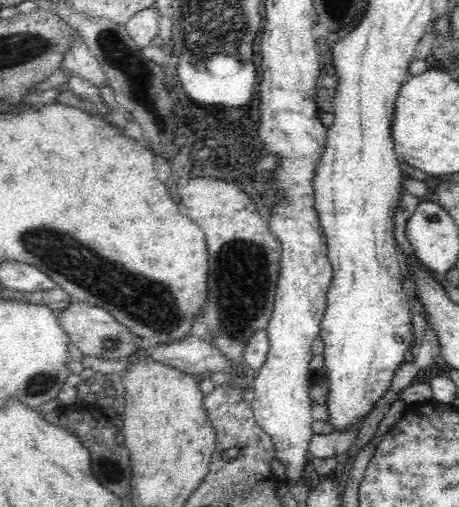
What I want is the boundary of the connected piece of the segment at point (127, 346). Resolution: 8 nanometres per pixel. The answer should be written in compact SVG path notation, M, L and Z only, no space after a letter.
M71 299L67 307L57 311L59 311L59 327L63 328L82 354L111 360L133 355L133 352L137 350L136 340L130 338L127 328L104 308Z

